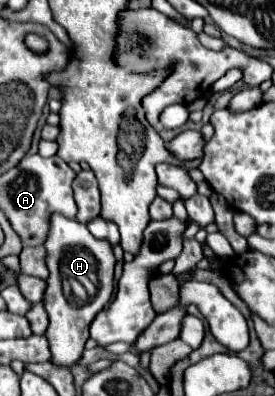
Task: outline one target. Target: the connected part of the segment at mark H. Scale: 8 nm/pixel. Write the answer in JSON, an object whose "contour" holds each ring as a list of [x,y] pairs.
{"contour":[[[51,213],[49,231],[43,247],[47,251],[47,269],[49,269],[47,289],[43,295],[43,305],[49,315],[49,327],[45,335],[51,347],[51,359],[57,365],[69,367],[83,353],[83,345],[89,339],[89,323],[107,305],[109,299],[113,301],[115,298],[117,293],[117,282],[114,282],[113,291],[115,257],[109,241],[93,237],[85,227],[85,223],[69,219],[61,213]]]}

